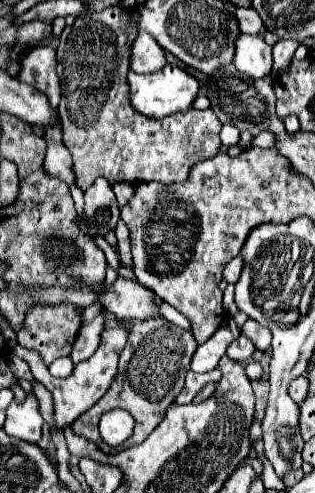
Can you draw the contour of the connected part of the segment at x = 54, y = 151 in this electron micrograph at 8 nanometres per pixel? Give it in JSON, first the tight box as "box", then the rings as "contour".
{"box":[44,125,76,185],"contour":[[[58,125],[44,129],[45,140],[48,143],[48,153],[44,159],[44,169],[48,175],[62,179],[68,185],[76,183],[76,175],[72,169],[72,157],[70,151],[62,145],[61,128]]]}

